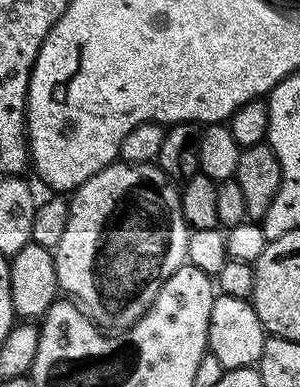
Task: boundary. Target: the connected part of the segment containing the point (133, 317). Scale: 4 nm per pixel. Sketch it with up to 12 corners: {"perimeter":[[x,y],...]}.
{"perimeter":[[116,161],[70,196],[60,292],[129,330],[184,266],[180,188]]}

